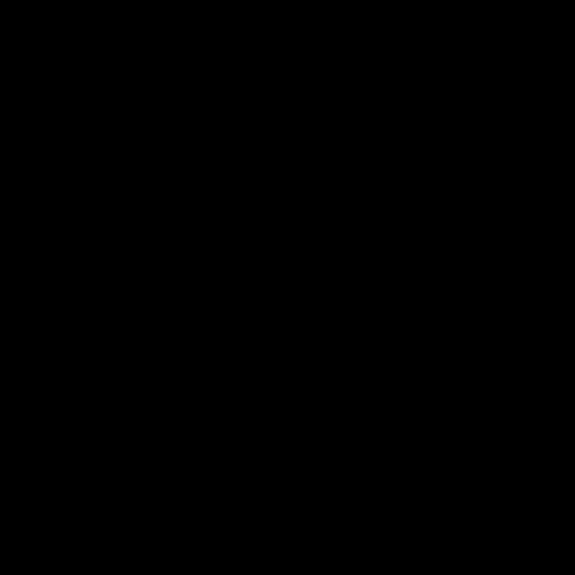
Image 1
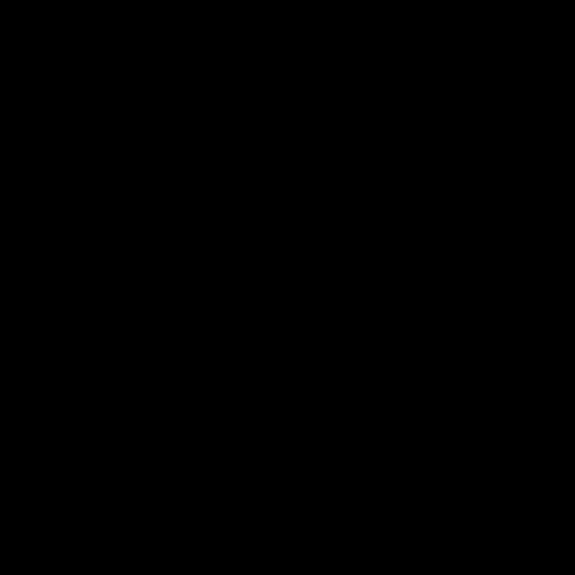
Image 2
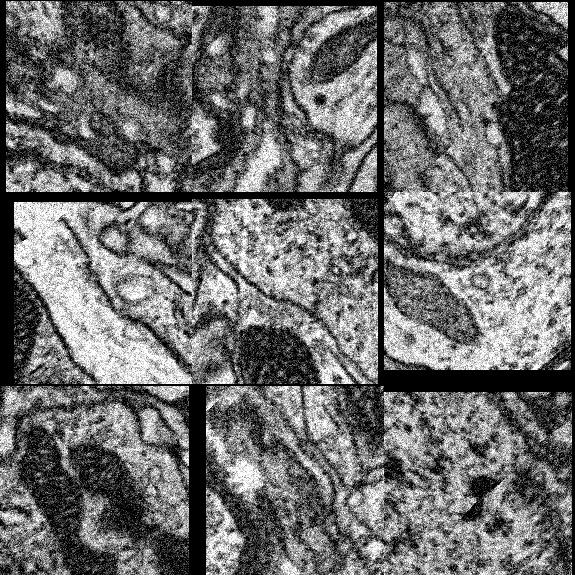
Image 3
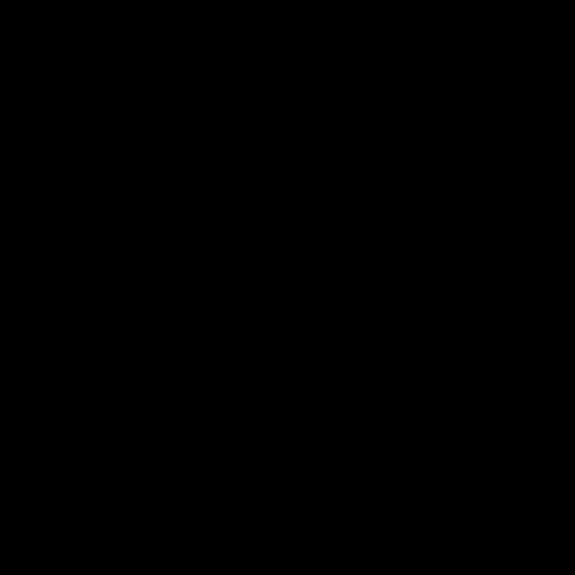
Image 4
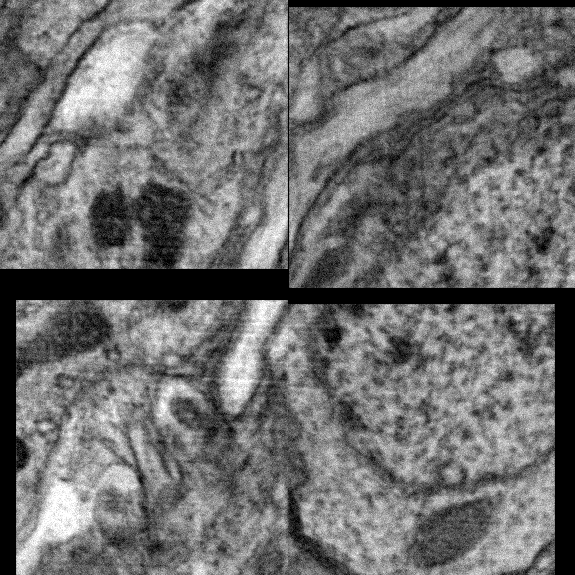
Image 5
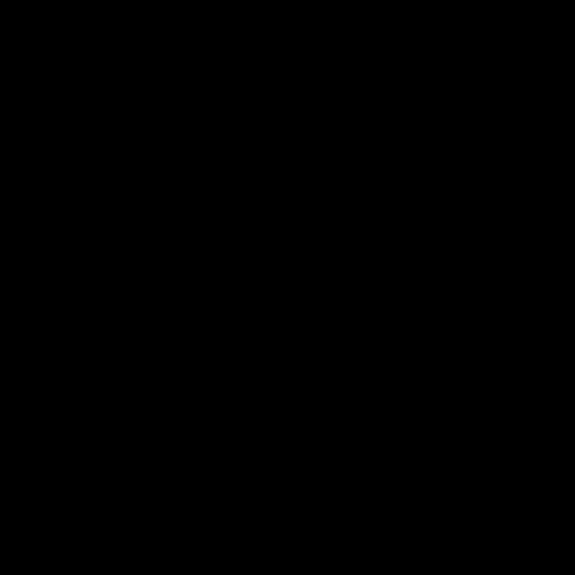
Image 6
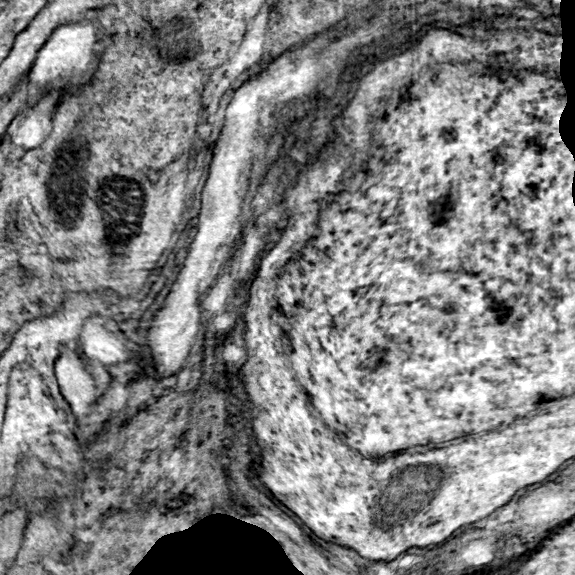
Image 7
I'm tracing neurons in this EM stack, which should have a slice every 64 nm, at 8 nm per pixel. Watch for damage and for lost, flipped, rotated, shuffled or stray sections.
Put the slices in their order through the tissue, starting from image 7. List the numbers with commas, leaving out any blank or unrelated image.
7, 5, 3

